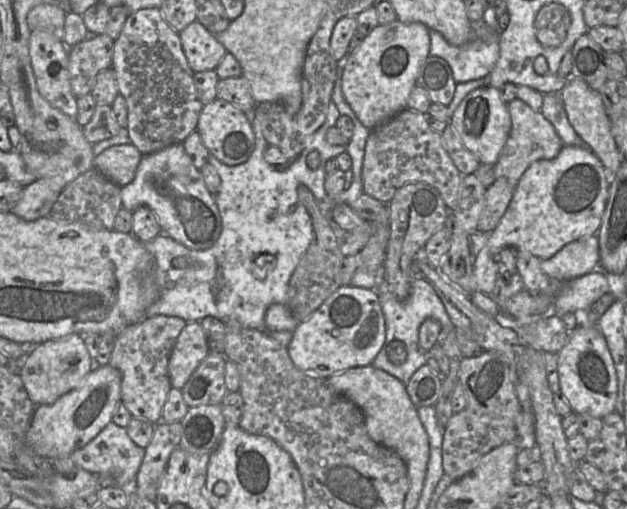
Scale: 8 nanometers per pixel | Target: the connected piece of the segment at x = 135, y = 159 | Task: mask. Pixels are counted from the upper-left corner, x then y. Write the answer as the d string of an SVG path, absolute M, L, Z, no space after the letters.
M131 143L115 145L95 156L93 167L123 187L134 179L141 158L142 154Z

